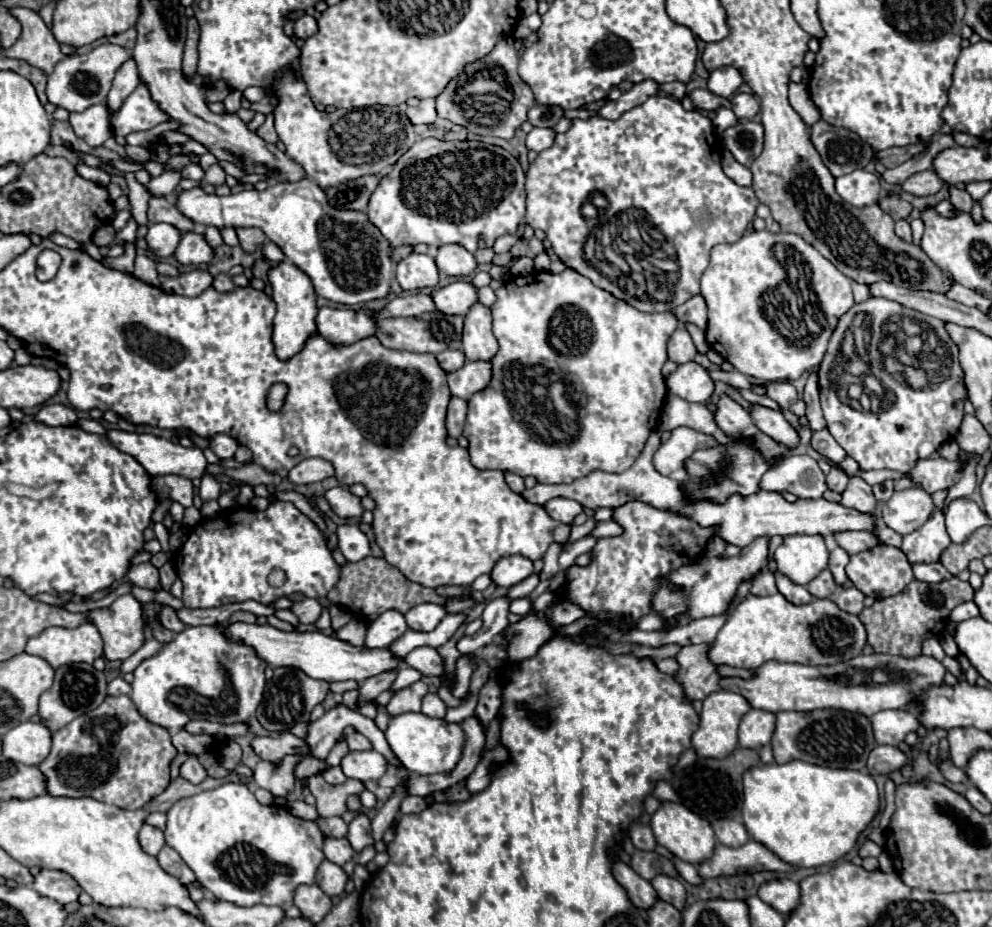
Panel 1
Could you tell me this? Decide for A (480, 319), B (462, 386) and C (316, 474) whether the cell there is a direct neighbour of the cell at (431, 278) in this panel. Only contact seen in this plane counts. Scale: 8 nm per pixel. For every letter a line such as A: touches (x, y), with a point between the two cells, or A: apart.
A: apart
B: apart
C: apart

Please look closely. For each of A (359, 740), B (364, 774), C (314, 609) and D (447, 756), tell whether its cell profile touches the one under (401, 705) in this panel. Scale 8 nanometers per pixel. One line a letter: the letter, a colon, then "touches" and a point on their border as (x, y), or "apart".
A: apart
B: apart
C: apart
D: touches (406, 712)

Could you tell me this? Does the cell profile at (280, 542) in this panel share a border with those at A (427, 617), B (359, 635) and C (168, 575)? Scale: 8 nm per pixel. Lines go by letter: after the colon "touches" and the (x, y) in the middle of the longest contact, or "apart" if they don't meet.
A: apart
B: apart
C: touches (174, 568)

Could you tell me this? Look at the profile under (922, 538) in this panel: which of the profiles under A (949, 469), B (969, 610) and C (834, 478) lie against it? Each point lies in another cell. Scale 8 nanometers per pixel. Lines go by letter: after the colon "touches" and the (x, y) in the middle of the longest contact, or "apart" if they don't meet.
A: touches (939, 490)
B: apart
C: apart

